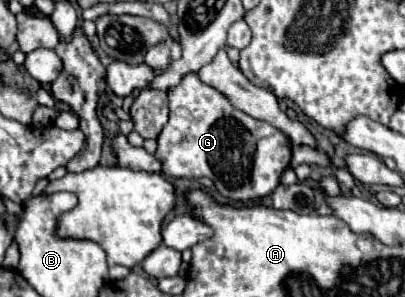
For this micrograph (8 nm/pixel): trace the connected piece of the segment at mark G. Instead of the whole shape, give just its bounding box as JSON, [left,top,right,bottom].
[155,73,291,201]

